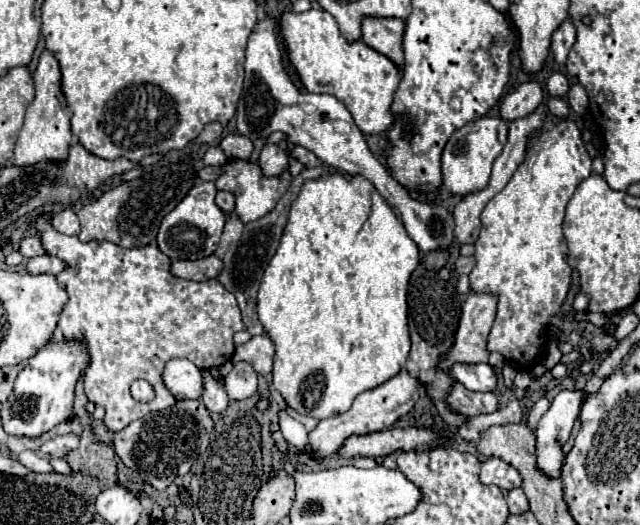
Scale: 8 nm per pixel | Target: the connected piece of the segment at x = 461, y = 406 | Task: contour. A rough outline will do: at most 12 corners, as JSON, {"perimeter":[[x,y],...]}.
{"perimeter":[[460,382],[450,390],[448,404],[468,418],[498,410],[492,392],[470,392]]}

